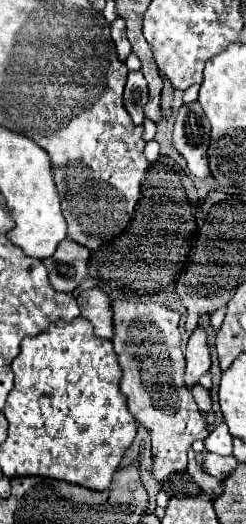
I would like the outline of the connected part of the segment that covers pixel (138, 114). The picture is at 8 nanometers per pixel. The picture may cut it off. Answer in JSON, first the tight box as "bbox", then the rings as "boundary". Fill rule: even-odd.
{"bbox":[125,72,147,126],"boundary":[[[129,72],[127,84],[125,84],[125,108],[131,116],[131,120],[141,126],[145,120],[143,108],[147,104],[147,82],[141,72]]]}

